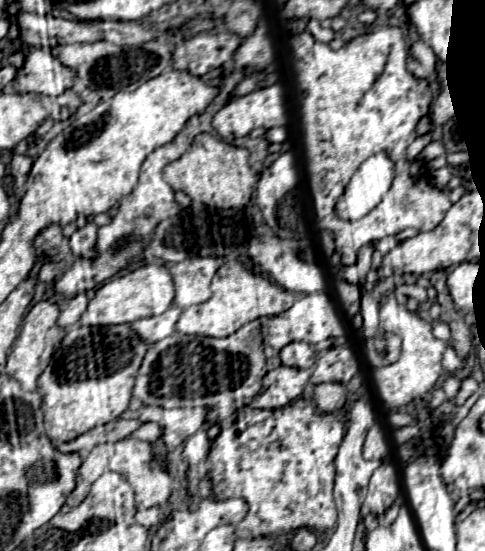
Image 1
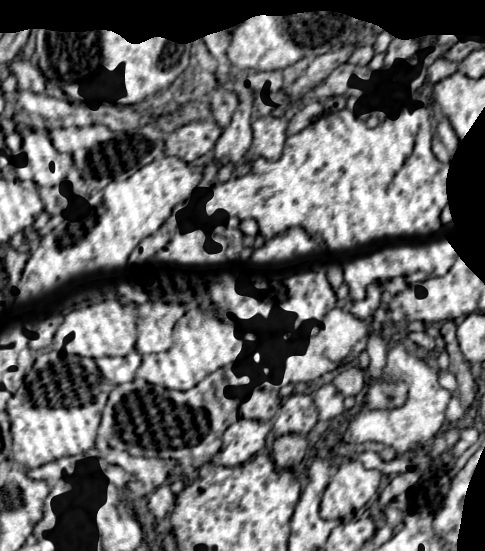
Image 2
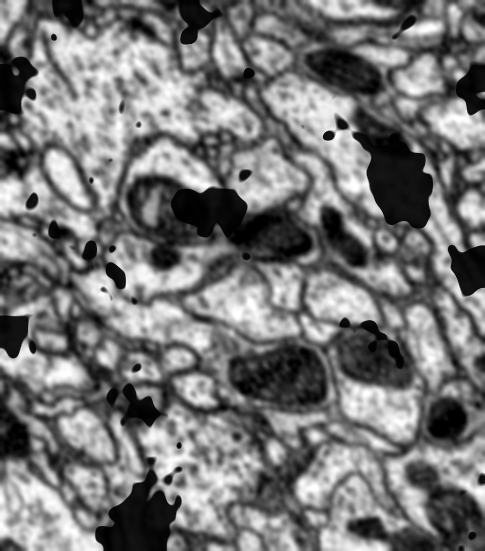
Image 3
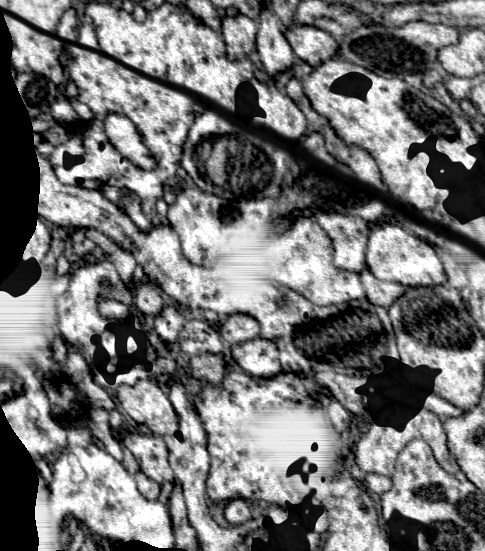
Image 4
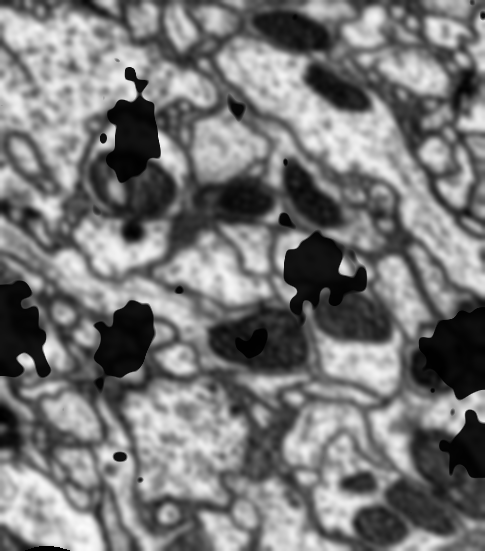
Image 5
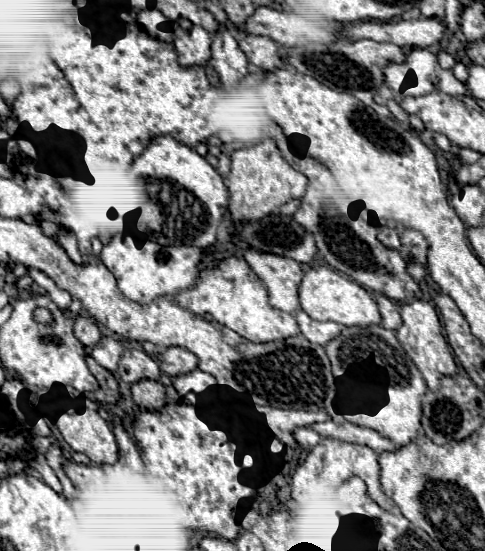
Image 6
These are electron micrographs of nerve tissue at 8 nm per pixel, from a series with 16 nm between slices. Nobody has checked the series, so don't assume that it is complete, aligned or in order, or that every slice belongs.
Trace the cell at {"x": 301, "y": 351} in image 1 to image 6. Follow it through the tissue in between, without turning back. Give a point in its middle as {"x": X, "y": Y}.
{"x": 175, "y": 361}

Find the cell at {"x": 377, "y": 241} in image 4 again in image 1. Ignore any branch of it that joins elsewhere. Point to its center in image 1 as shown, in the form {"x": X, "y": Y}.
{"x": 125, "y": 299}

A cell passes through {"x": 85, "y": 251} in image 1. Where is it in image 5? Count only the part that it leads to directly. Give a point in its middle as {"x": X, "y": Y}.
{"x": 356, "y": 194}

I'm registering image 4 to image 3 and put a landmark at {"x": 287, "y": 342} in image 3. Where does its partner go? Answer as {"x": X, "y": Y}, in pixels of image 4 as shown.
{"x": 350, "y": 304}

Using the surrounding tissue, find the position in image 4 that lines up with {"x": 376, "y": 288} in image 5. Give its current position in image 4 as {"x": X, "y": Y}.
{"x": 464, "y": 294}

